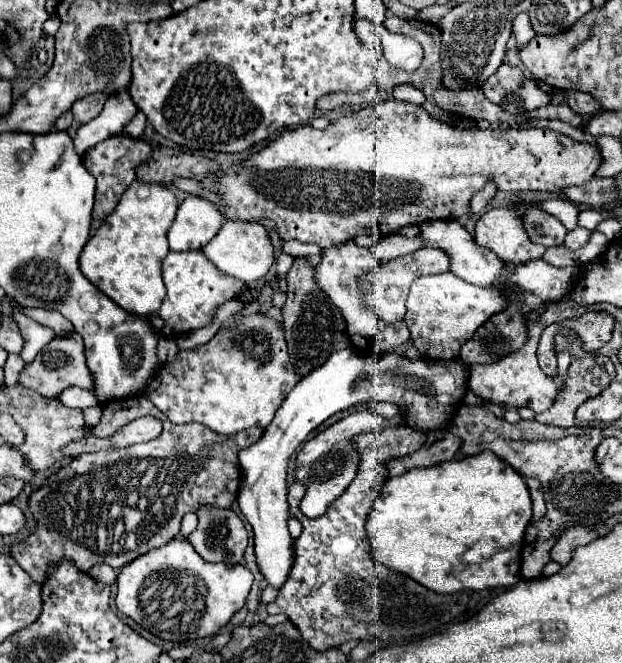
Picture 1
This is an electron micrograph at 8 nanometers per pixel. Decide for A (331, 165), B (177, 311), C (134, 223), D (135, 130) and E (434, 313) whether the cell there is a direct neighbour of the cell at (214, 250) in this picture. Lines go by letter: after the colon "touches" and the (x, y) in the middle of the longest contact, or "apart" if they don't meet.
A: touches (243, 220)
B: touches (220, 269)
C: apart
D: apart
E: apart

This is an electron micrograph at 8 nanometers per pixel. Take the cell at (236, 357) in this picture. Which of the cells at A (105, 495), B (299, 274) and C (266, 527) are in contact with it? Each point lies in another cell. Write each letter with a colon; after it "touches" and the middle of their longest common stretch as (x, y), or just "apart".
A: touches (197, 421)
B: touches (287, 351)
C: touches (281, 403)

